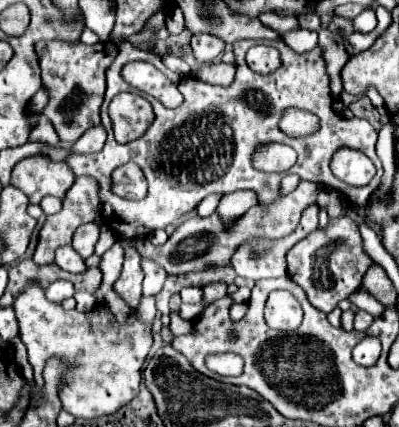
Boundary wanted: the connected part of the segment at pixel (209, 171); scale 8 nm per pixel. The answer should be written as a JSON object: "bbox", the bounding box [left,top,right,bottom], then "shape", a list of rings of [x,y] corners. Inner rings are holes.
{"bbox":[64,39,382,309],"shape":[[[246,39],[234,43],[234,55],[236,55],[236,77],[232,85],[220,87],[220,85],[206,85],[198,79],[188,77],[188,89],[184,103],[176,109],[164,109],[156,99],[148,95],[148,101],[156,113],[154,123],[150,125],[148,133],[144,137],[138,137],[136,141],[130,141],[128,145],[116,143],[112,122],[108,114],[108,107],[114,95],[122,93],[132,87],[120,77],[120,69],[124,63],[130,61],[150,61],[156,67],[164,69],[164,63],[158,55],[138,49],[124,41],[118,47],[118,57],[116,63],[110,65],[106,72],[106,91],[104,101],[100,110],[101,124],[107,132],[107,139],[104,149],[100,153],[68,153],[64,159],[66,165],[76,173],[76,177],[88,175],[98,181],[98,195],[102,201],[102,217],[104,221],[118,233],[120,245],[124,245],[124,267],[120,279],[114,283],[114,291],[134,309],[140,301],[142,295],[142,267],[140,267],[140,253],[134,247],[134,241],[140,237],[148,237],[156,229],[164,229],[166,225],[174,223],[180,219],[184,213],[192,211],[206,195],[210,193],[232,193],[240,189],[254,189],[258,193],[260,203],[270,203],[274,197],[278,197],[278,185],[284,173],[262,173],[252,169],[250,165],[250,153],[258,143],[286,143],[296,149],[298,161],[294,167],[288,169],[288,173],[296,173],[300,179],[322,183],[330,189],[336,189],[346,195],[346,199],[352,205],[362,205],[370,199],[372,191],[378,187],[380,177],[382,177],[382,163],[376,155],[376,141],[378,141],[378,131],[366,121],[366,119],[344,119],[332,111],[332,97],[330,97],[330,77],[326,73],[326,61],[322,57],[322,47],[316,45],[312,53],[302,53],[296,55],[292,53],[282,41],[264,41],[268,45],[274,45],[280,51],[280,61],[282,65],[268,73],[268,75],[258,75],[248,69],[244,55],[246,51],[262,41]],[[286,107],[300,107],[316,113],[320,117],[320,131],[308,139],[292,139],[286,137],[278,129],[278,115]],[[340,145],[348,145],[350,149],[358,149],[366,153],[374,165],[376,165],[376,177],[364,185],[364,189],[352,189],[352,185],[344,185],[337,177],[332,177],[330,161],[332,153],[340,149]],[[124,163],[136,163],[142,171],[144,177],[148,179],[150,193],[142,201],[126,201],[116,197],[110,191],[110,175],[118,165]]]}

